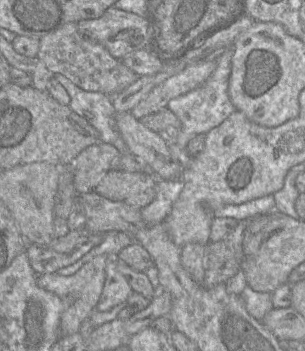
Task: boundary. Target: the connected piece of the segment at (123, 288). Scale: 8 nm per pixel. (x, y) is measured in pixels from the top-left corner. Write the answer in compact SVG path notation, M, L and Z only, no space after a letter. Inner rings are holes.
M115 258L107 262L105 272L104 287L96 306L96 310L101 312L126 303L128 297L134 292L125 277L117 270Z

